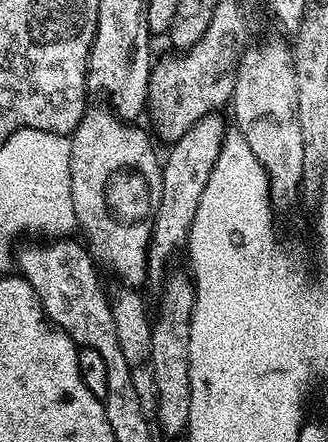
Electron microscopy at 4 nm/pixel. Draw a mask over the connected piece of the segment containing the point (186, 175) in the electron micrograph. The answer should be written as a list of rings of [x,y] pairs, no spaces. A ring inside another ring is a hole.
[[[219,112],[206,114],[182,139],[171,142],[168,158],[162,161],[162,199],[158,203],[158,215],[154,223],[152,241],[148,245],[148,267],[156,271],[167,263],[176,252],[185,248],[188,233],[194,223],[194,215],[198,215],[198,203],[202,203],[202,191],[206,191],[206,183],[210,183],[210,171],[214,171],[214,163],[218,163],[218,155],[222,151],[226,126]]]

